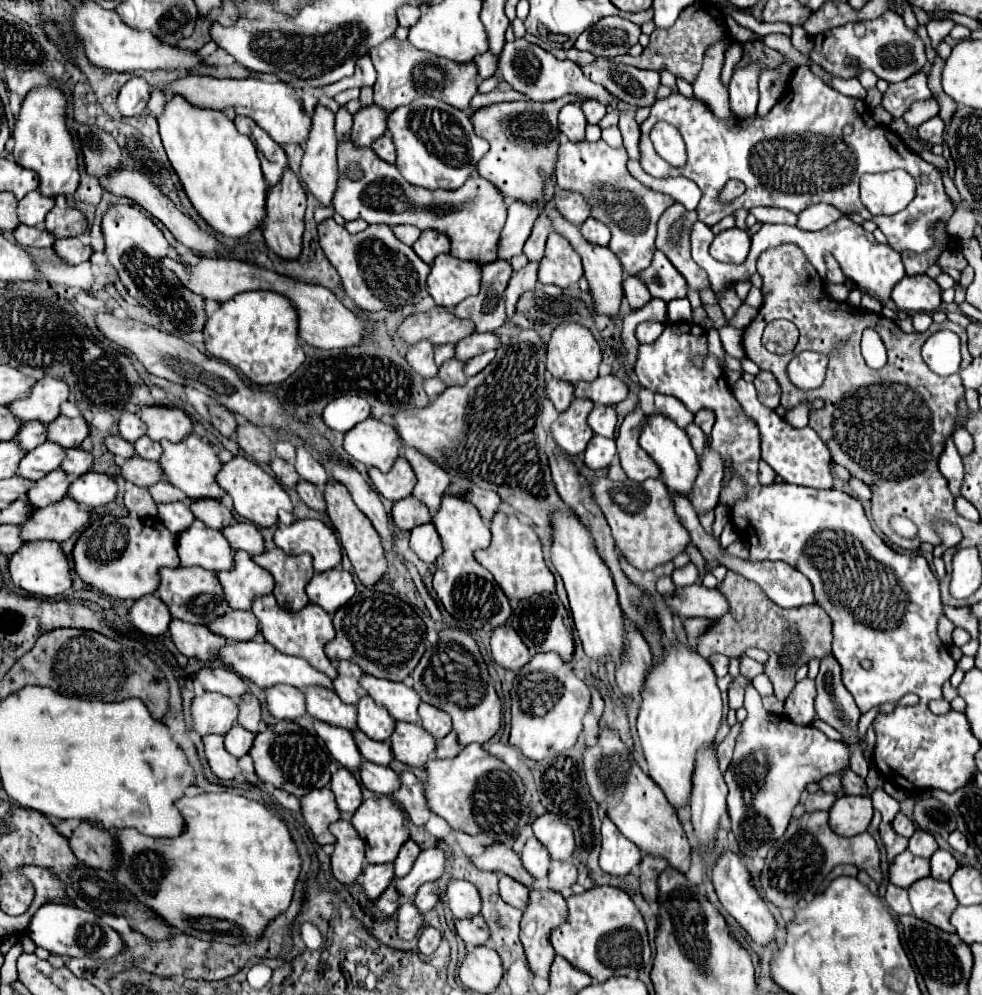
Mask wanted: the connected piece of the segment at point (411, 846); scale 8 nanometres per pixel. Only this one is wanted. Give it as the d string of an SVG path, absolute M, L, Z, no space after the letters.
M408 839L402 845L402 849L400 849L400 853L398 853L396 861L394 861L394 873L396 875L406 875L406 871L410 871L410 867L412 867L414 859L418 857L418 853L420 853L420 847L414 841Z

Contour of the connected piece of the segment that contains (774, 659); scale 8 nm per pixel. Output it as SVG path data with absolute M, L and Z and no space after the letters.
M728 571L726 579L718 585L718 591L726 597L730 609L728 613L724 613L722 617L714 619L714 623L696 639L696 651L702 655L702 657L710 657L712 653L722 653L726 657L740 657L748 647L758 647L758 649L764 649L770 657L768 661L764 663L764 673L768 675L768 679L772 681L774 685L774 695L784 701L788 697L788 693L792 691L790 685L794 685L794 675L796 671L806 665L812 657L816 659L822 659L822 655L830 653L830 645L832 645L832 623L830 623L830 617L826 615L826 611L822 611L822 607L818 607L816 603L812 605L806 605L806 607L798 607L798 609L782 609L778 607L776 603L772 603L770 599L766 599L760 591L760 587L748 579L744 579L742 575L734 573L734 571Z

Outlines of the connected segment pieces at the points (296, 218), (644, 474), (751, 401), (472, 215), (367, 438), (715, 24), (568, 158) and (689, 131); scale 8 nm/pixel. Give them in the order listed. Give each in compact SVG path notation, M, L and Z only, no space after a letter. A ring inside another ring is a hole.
M286 169L286 175L282 177L282 183L278 187L268 189L268 217L262 225L266 245L270 251L274 251L278 257L286 261L296 261L302 255L302 233L304 233L304 211L306 211L306 193L300 185L298 177L292 173L292 169Z
M638 407L634 413L630 413L624 419L618 431L618 439L616 439L622 469L628 475L628 479L638 481L638 483L650 477L652 479L660 477L656 461L638 445L638 427L642 427L642 419L646 419L646 415Z
M738 379L732 385L732 393L740 401L740 405L744 407L746 415L750 419L754 419L756 425L760 427L762 459L776 471L776 475L780 475L786 483L792 483L792 485L814 487L814 489L830 489L832 487L834 475L830 473L830 467L828 467L830 451L828 451L826 443L818 437L818 433L814 433L810 427L794 429L792 425L788 425L776 411L764 407L758 401L754 385L746 383L744 379Z
M344 141L338 145L338 169L340 169L340 181L338 181L338 195L334 195L334 209L336 213L340 213L344 217L344 221L352 221L352 219L364 219L366 223L386 223L386 225L400 225L400 223L408 223L408 225L416 225L422 231L424 229L436 229L444 235L448 235L450 243L452 243L452 255L462 259L462 261L476 261L476 263L492 263L496 261L496 247L498 247L498 239L500 239L500 231L506 223L506 205L502 195L498 195L498 189L490 183L486 183L486 179L482 179L478 173L472 175L464 187L460 187L458 191L426 191L422 187L414 187L410 185L402 173L398 171L396 165L390 165L382 159L378 159L378 155L370 149L370 151L362 151L362 147L354 147L352 141Z
M368 417L344 435L342 445L350 459L360 461L366 467L378 467L382 473L386 473L398 457L402 439L392 425Z
M696 1L680 13L680 17L676 19L674 27L670 27L670 31L654 31L650 35L650 43L642 51L642 55L638 55L638 57L624 55L624 57L620 57L620 61L626 65L634 65L638 69L654 69L654 71L666 69L672 75L676 75L688 83L694 83L694 79L698 77L698 73L702 69L708 47L718 41L724 41L724 39L730 39L728 27L724 23L724 13L710 1Z
M602 139L596 143L564 141L558 151L556 181L558 187L566 187L566 189L580 187L580 193L592 205L592 217L602 221L612 233L610 249L616 253L622 267L630 275L638 275L638 271L650 267L652 257L656 253L654 239L656 239L656 223L660 215L676 201L670 195L652 191L650 187L634 179L626 163L628 163L626 149L624 147L614 149Z
M802 65L794 71L794 75L790 79L788 93L782 97L782 101L778 101L770 109L770 113L766 117L762 117L762 119L754 117L754 119L750 119L750 123L738 123L738 127L734 131L730 131L728 127L722 127L722 123L718 123L718 119L714 119L714 115L706 113L706 107L702 107L702 103L698 103L696 99L686 99L680 93L656 101L652 105L650 117L640 125L640 129L642 129L642 139L640 139L640 151L642 151L640 165L642 165L642 169L652 177L684 175L684 177L692 179L702 191L702 199L700 199L698 209L696 209L698 219L702 223L706 223L708 227L712 227L714 223L718 223L720 219L724 219L726 215L732 215L736 209L742 209L742 207L744 209L782 207L782 209L788 209L788 211L798 215L800 211L804 211L806 207L810 207L814 203L828 203L828 205L834 205L836 209L840 209L844 215L850 215L856 211L862 213L864 205L862 205L860 195L858 195L860 175L862 173L882 173L882 171L890 171L890 169L904 169L916 181L914 201L910 201L910 205L900 213L880 215L880 217L868 215L868 219L878 225L878 229L886 235L890 247L896 249L898 253L902 253L902 251L926 253L926 251L936 247L936 241L944 243L944 247L950 251L958 249L958 243L954 243L954 239L946 231L946 223L954 215L956 207L944 191L940 171L932 163L926 163L924 159L920 159L902 141L900 135L888 131L888 127L884 127L884 125L876 125L872 115L870 115L870 107L862 99L846 97L846 95L834 91L832 87L822 83L806 65ZM656 121L666 121L666 123L674 125L676 129L680 129L680 135L682 135L682 139L686 143L686 151L688 151L688 163L684 169L676 169L676 167L668 165L654 151L652 141L650 141L650 129L656 125ZM846 125L854 127L852 135L842 133L842 129ZM728 179L740 179L746 185L746 193L740 195L738 199L724 203L718 199L718 195L720 195L720 189L726 185ZM908 217L912 217L914 221L908 223Z

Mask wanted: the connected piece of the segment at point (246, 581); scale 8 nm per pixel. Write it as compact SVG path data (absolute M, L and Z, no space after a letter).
M246 551L234 553L234 569L220 571L218 581L224 587L226 601L232 609L250 609L254 595L268 595L274 589L272 575L258 567Z

